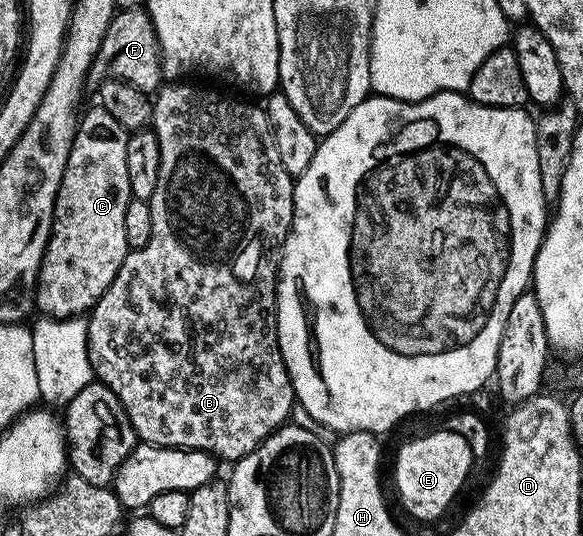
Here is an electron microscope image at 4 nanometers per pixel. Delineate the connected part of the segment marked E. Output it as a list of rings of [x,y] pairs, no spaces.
[[[442,429],[411,439],[395,455],[395,487],[403,507],[415,519],[439,519],[459,495],[473,456],[465,437]]]

